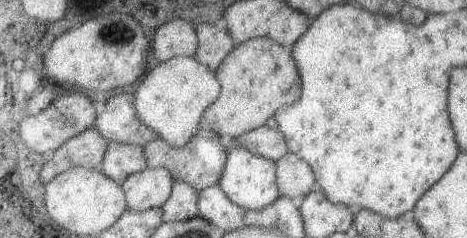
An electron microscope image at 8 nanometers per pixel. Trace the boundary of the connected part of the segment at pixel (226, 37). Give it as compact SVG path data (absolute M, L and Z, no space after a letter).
M200 23L197 25L199 33L199 51L196 60L212 69L212 72L222 66L224 59L237 47L237 42L232 38L232 33L227 29L220 30L214 23Z

